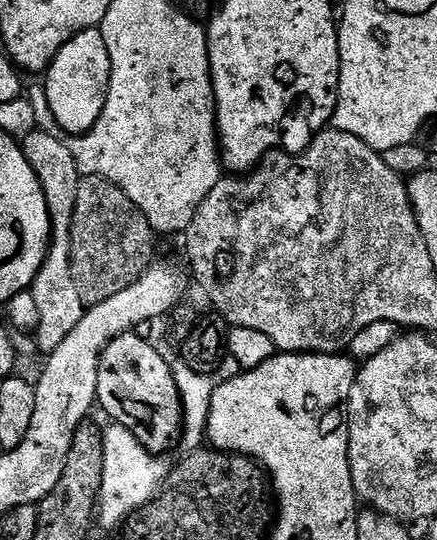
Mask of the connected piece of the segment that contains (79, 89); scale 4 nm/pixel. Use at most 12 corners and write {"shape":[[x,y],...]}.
{"shape":[[97,27],[68,40],[44,72],[67,136],[100,121],[112,57]]}

